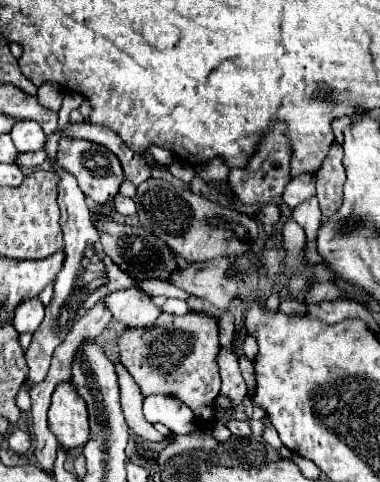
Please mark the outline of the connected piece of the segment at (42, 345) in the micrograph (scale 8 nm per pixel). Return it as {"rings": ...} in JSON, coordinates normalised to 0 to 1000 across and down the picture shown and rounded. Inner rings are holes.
{"rings":[[[171,191],[171,201],[153,239],[153,272],[142,276],[142,284],[121,288],[121,317],[132,317],[132,334],[142,342],[142,355],[158,363],[158,384],[153,384],[153,425],[163,434],[163,475],[168,475],[168,550],[147,575],[147,595],[142,595],[142,616],[132,624],[132,633],[121,637],[121,658],[111,666],[111,674],[100,678],[100,687],[84,699],[79,720],[68,724],[68,753],[74,753],[74,782],[68,782],[68,799],[84,807],[89,799],[100,799],[132,766],[132,745],[142,724],[174,703],[174,695],[184,691],[189,674],[216,658],[216,649],[226,649],[253,624],[263,624],[268,616],[316,604],[316,600],[368,600],[363,583],[353,575],[342,575],[342,566],[321,562],[268,517],[263,504],[263,483],[242,463],[237,450],[237,429],[226,421],[221,400],[211,396],[205,380],[195,376],[195,367],[184,359],[174,359],[168,351],[147,346],[147,313],[153,313],[153,288],[163,276],[163,259],[174,259],[179,234],[205,226],[221,207],[221,199],[203,191]]]}

